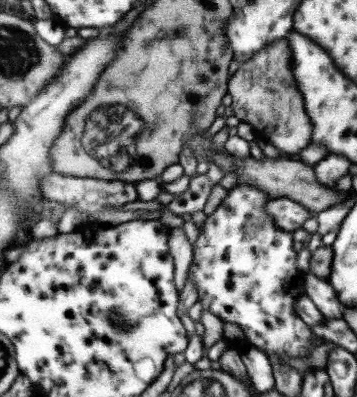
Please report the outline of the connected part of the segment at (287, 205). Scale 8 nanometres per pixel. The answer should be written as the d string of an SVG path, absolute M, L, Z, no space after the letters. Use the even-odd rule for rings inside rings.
M287 198L271 200L265 207L265 211L274 217L277 225L291 232L302 228L303 223L311 217L309 209L304 205Z

